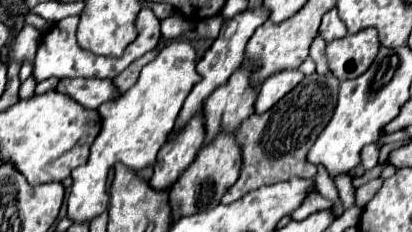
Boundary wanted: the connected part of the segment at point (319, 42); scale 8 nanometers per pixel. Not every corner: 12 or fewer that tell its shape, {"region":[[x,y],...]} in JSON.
{"region":[[315,38],[309,54],[317,62],[319,74],[329,74],[325,42]]}

